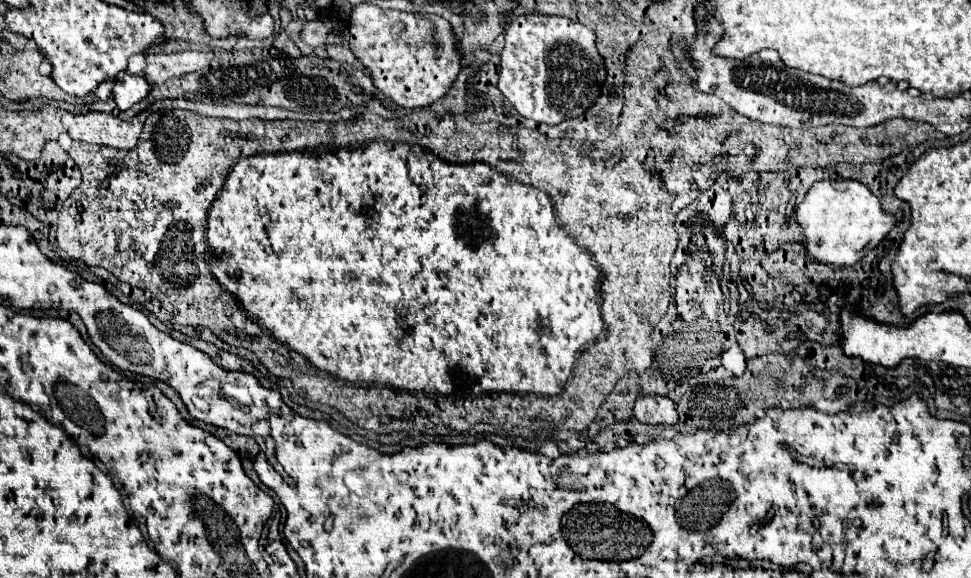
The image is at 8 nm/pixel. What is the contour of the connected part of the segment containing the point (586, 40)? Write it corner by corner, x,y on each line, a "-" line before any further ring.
509,12
505,20
505,44
501,50
499,90
523,118
543,124
559,124
577,118
601,96
607,68
595,48
595,32
587,26
549,14

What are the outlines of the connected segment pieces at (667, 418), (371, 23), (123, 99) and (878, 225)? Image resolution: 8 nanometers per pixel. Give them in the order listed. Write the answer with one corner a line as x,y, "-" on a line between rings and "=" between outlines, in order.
643,396
635,402
635,418
641,424
663,424
673,426
677,424
675,404
667,396
=
371,4
355,6
349,22
349,48
371,72
373,84
397,106
411,110
443,98
461,70
461,54
451,24
431,14
425,18
411,12
381,10
=
121,72
113,86
113,100
121,112
129,110
133,104
141,102
149,92
147,80
143,76
131,76
127,72
=
821,180
815,182
805,200
795,210
795,222
803,230
803,246
811,262
823,262
829,266
853,266
867,252
877,248
891,228
895,218
881,210
879,198
857,180

